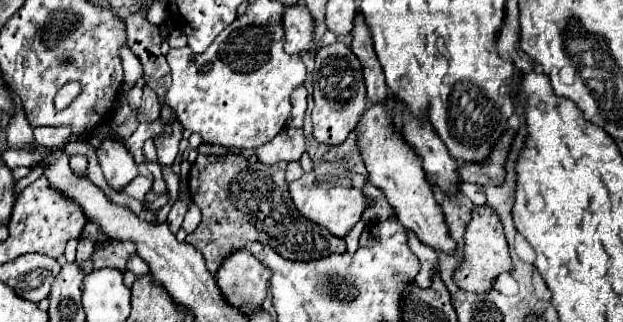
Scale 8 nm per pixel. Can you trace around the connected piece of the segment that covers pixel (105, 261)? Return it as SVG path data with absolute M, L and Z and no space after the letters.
M108 241L108 243L98 243L94 249L94 269L104 269L112 267L118 271L126 271L128 259L136 253L136 245L126 241Z

